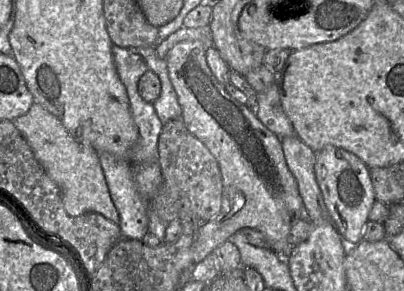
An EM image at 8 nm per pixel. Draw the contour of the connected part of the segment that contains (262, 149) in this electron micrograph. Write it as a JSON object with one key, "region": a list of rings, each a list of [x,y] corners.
{"region":[[[183,41],[165,57],[168,75],[181,107],[180,118],[187,130],[214,156],[222,176],[221,209],[198,228],[193,244],[194,264],[245,227],[260,231],[270,249],[287,257],[293,247],[289,243],[291,224],[296,217],[307,217],[307,214],[297,181],[287,166],[281,138],[262,124],[255,111],[228,94],[208,67],[205,50],[198,41]]]}

